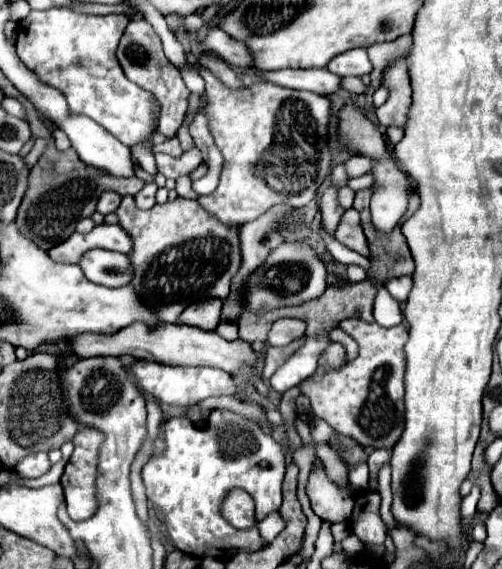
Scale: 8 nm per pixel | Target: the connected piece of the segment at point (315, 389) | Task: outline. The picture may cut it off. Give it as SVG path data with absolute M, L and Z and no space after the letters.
M346 319L340 325L348 335L352 335L358 341L358 357L340 369L324 371L322 379L318 381L312 377L304 379L298 385L300 393L310 399L316 417L324 419L338 433L356 439L364 447L394 447L404 429L404 343L408 341L408 327L406 323L394 327L380 327L378 323L364 323L356 319Z

